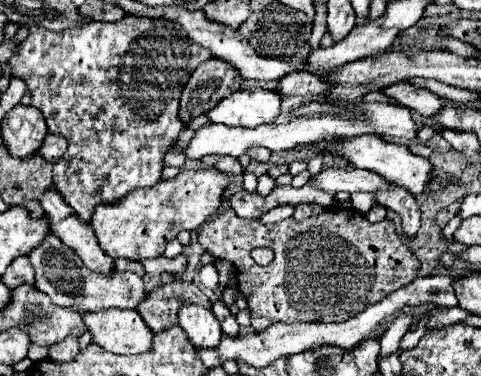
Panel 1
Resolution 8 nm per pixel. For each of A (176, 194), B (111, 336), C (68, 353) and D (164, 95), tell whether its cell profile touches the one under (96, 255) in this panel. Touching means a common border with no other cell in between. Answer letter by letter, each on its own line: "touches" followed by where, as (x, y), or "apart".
A: touches (99, 243)
B: apart
C: apart
D: touches (69, 206)

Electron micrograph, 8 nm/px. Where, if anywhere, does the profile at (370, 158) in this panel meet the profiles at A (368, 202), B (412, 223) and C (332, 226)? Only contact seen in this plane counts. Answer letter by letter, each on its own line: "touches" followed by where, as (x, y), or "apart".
A: apart
B: touches (405, 188)
C: apart

